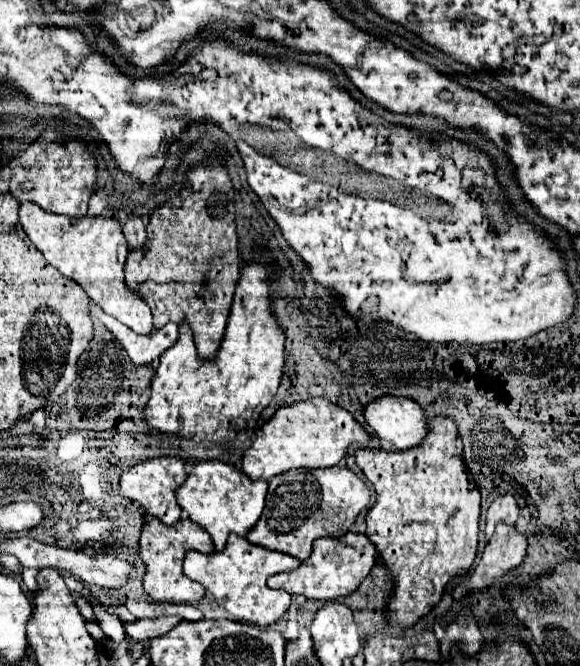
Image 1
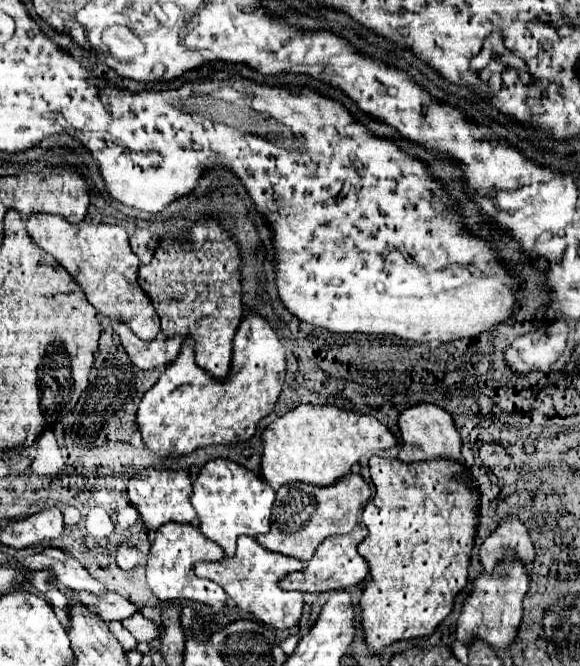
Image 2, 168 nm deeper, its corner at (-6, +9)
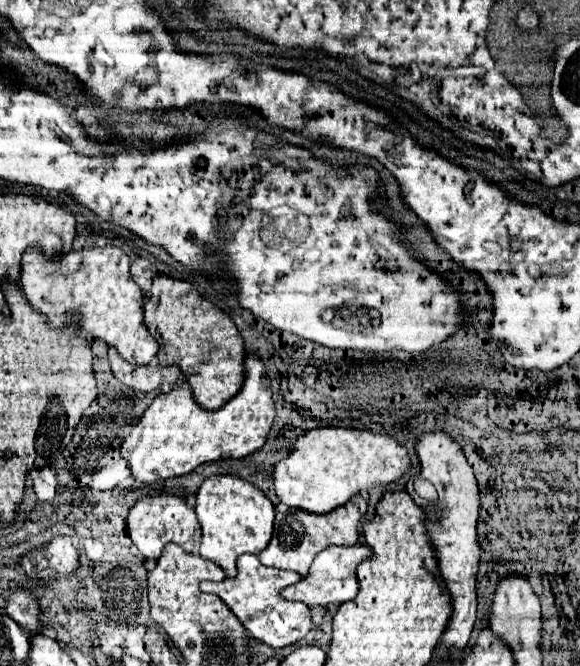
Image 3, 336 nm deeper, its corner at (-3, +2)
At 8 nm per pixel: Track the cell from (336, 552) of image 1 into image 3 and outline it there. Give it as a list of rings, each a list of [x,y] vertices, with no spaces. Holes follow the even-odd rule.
[[[357,544],[357,546],[329,546],[323,552],[319,552],[319,556],[313,560],[313,566],[309,570],[309,574],[305,578],[301,578],[301,582],[285,588],[281,592],[281,596],[285,600],[299,600],[303,604],[307,604],[309,608],[313,606],[339,606],[343,602],[349,602],[357,596],[359,590],[359,582],[355,576],[357,564],[365,558],[371,556],[371,548]]]

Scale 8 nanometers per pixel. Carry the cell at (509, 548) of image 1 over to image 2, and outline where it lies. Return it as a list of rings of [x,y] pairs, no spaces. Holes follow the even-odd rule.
[[[508,553],[508,557],[496,565],[494,573],[482,573],[474,581],[474,591],[468,593],[464,599],[460,617],[458,617],[458,629],[456,637],[462,643],[470,643],[472,639],[484,639],[492,647],[506,647],[514,641],[520,619],[522,619],[522,599],[528,591],[530,575],[520,559],[514,557],[514,553]]]

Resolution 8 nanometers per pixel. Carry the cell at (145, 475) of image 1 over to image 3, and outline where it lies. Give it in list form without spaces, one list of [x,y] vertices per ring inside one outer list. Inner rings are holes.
[[[171,494],[141,498],[131,508],[127,520],[129,520],[127,522],[127,534],[133,540],[133,544],[139,548],[139,552],[145,560],[155,560],[157,562],[163,546],[169,544],[169,542],[179,544],[189,554],[195,554],[197,544],[201,540],[201,528],[199,528],[195,510],[189,508],[183,498],[177,498],[177,496],[171,496]]]

